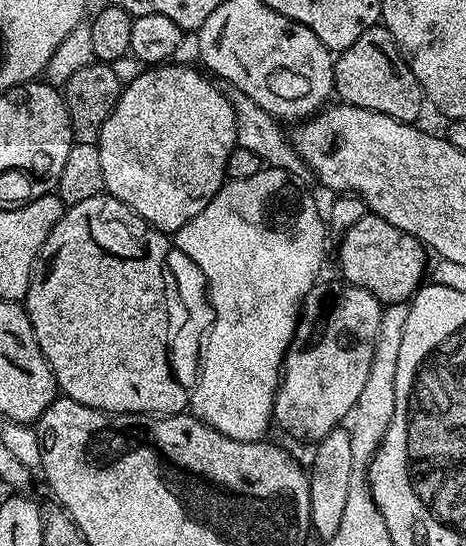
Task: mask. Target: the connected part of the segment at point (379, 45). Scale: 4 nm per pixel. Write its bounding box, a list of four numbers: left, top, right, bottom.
[332,23,426,123]

